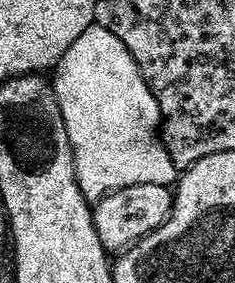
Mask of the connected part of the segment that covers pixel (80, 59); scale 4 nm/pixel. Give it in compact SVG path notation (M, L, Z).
M96 25L89 27L63 53L57 61L57 66L51 75L53 92L61 110L61 121L73 150L73 164L77 184L85 198L96 201L107 191L117 191L127 185L169 185L178 178L179 168L173 164L165 146L161 144L159 124L161 110L131 53L107 29Z

